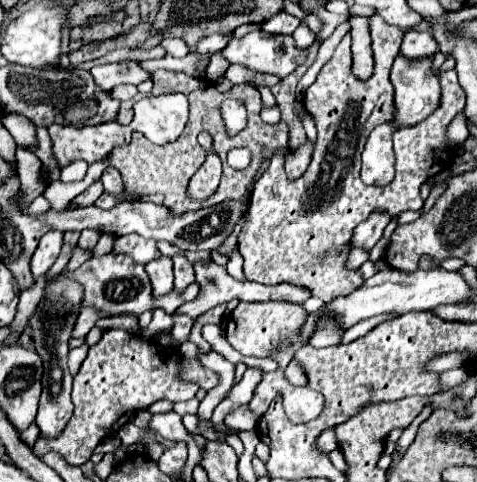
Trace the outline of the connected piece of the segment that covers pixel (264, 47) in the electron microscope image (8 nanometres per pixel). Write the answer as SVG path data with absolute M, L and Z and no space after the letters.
M254 30L244 38L232 38L221 54L230 64L278 78L288 76L306 58L306 50L294 48L292 36L268 34L264 30Z

